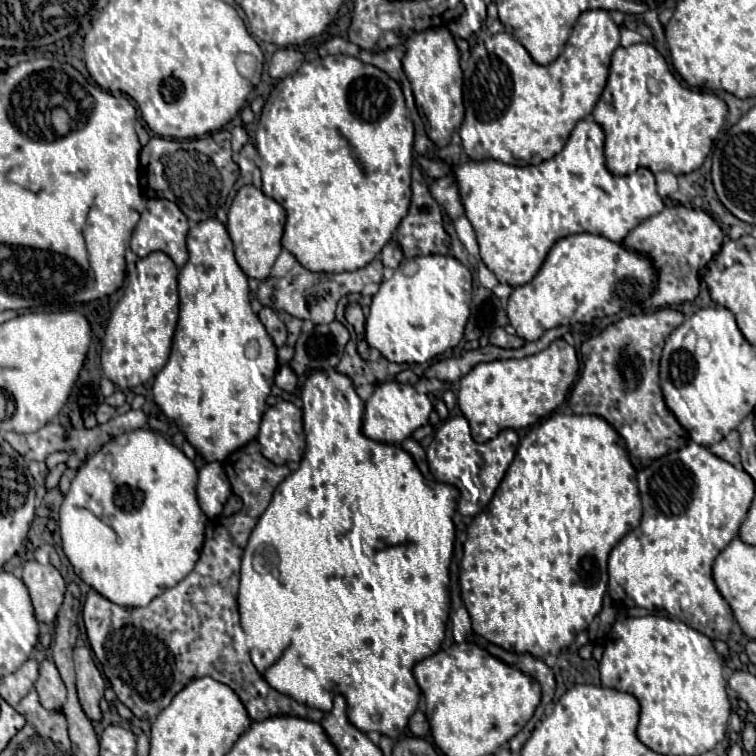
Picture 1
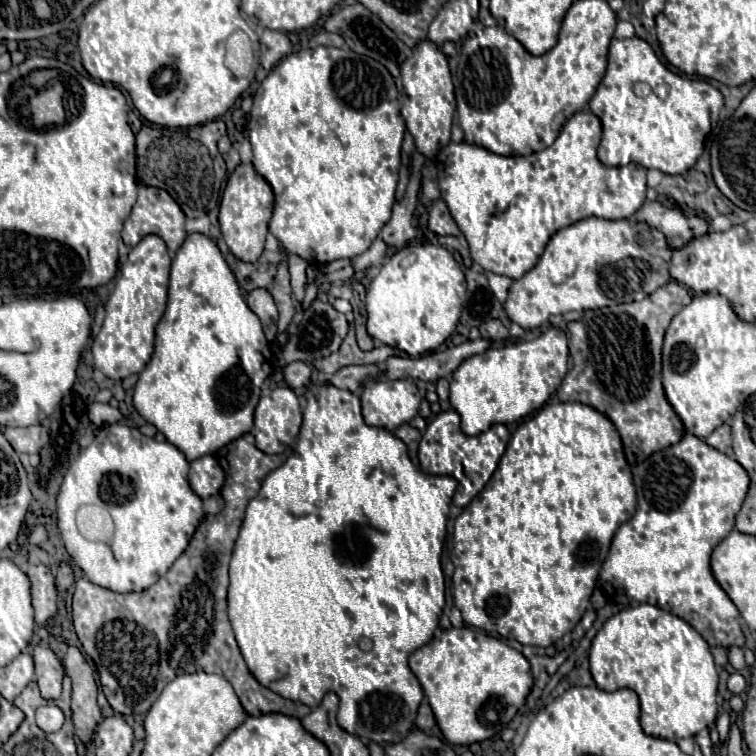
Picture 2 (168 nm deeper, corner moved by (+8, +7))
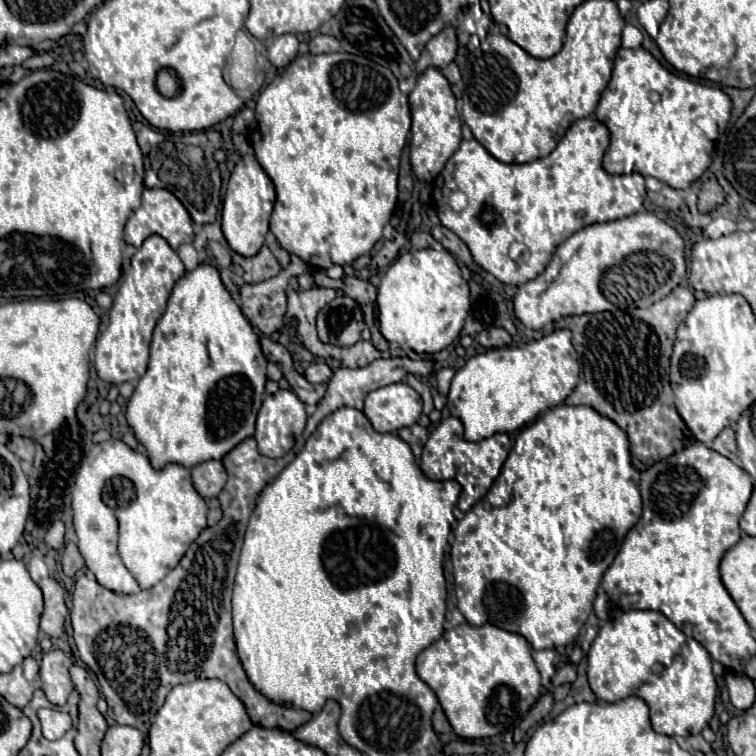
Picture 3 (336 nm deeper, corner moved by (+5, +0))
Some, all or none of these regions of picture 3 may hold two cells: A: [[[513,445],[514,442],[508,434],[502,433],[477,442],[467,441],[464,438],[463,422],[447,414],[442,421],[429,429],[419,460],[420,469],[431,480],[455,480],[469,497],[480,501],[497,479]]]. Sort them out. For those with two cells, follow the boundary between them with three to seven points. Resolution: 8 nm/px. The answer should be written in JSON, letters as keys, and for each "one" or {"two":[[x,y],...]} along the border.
{"A":"one"}

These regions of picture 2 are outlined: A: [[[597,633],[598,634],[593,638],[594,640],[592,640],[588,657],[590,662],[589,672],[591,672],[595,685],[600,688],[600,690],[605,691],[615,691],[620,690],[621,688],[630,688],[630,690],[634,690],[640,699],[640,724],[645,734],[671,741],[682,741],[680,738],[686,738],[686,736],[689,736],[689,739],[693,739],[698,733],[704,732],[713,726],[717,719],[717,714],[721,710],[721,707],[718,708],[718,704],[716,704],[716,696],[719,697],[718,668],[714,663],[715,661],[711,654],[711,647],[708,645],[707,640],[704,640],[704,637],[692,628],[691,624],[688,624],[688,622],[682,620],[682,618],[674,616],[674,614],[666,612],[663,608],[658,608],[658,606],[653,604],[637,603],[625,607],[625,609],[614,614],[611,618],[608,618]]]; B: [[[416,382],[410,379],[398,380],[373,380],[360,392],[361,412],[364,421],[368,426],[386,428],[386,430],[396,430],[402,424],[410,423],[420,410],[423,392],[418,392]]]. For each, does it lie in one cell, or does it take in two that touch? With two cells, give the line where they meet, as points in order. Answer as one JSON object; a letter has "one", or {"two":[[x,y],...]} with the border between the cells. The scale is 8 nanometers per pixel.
{"A":"one","B":"one"}

